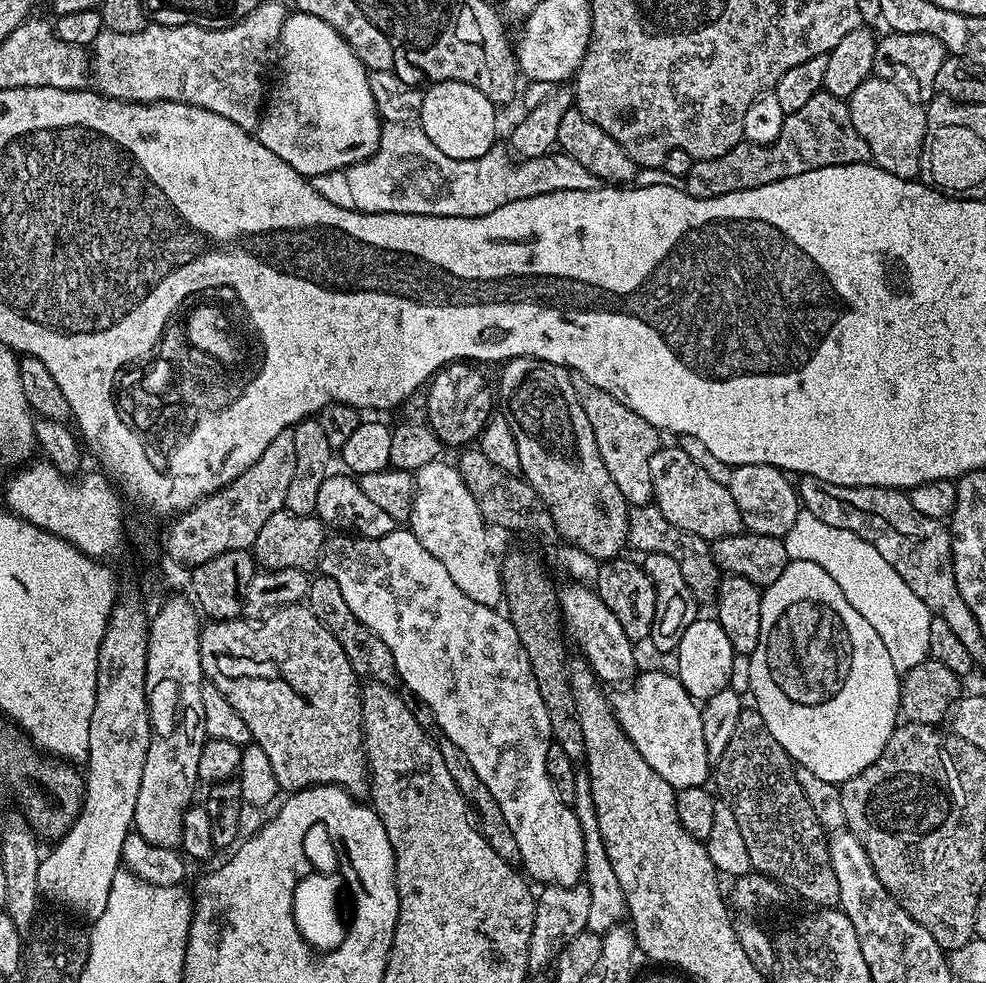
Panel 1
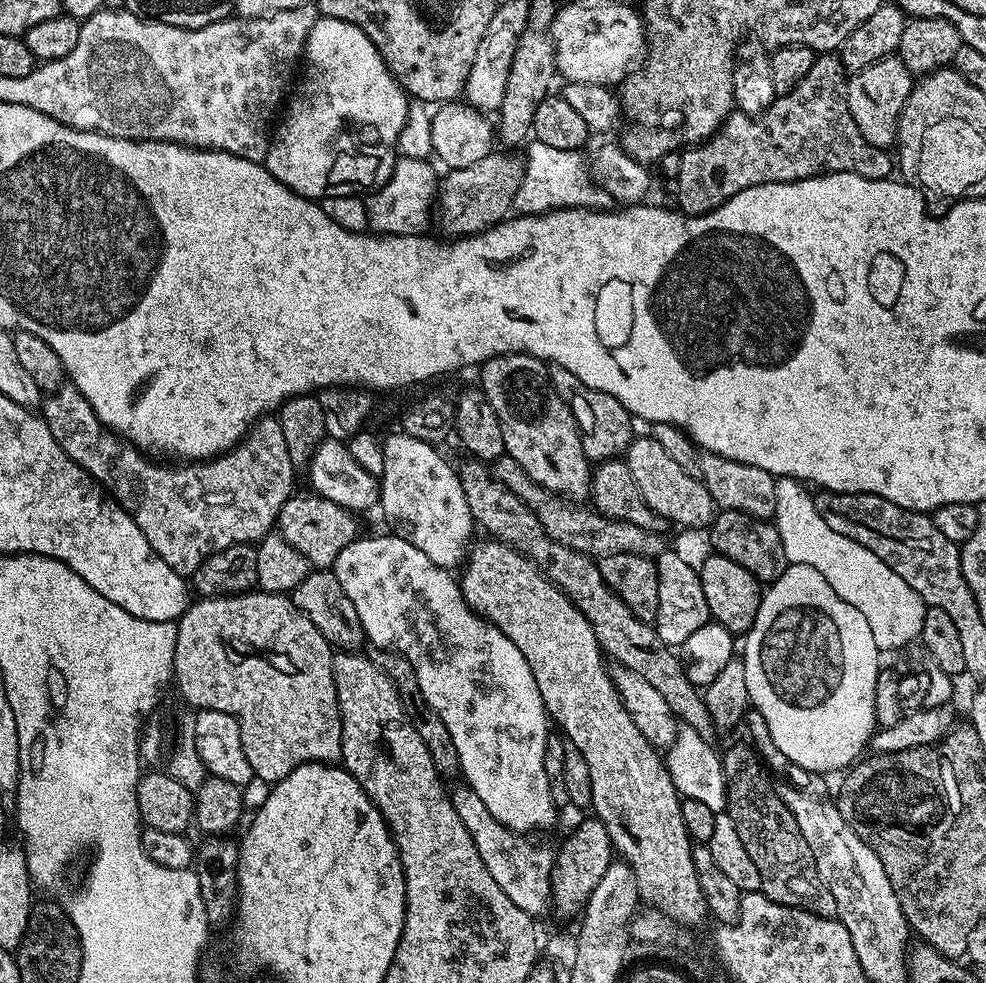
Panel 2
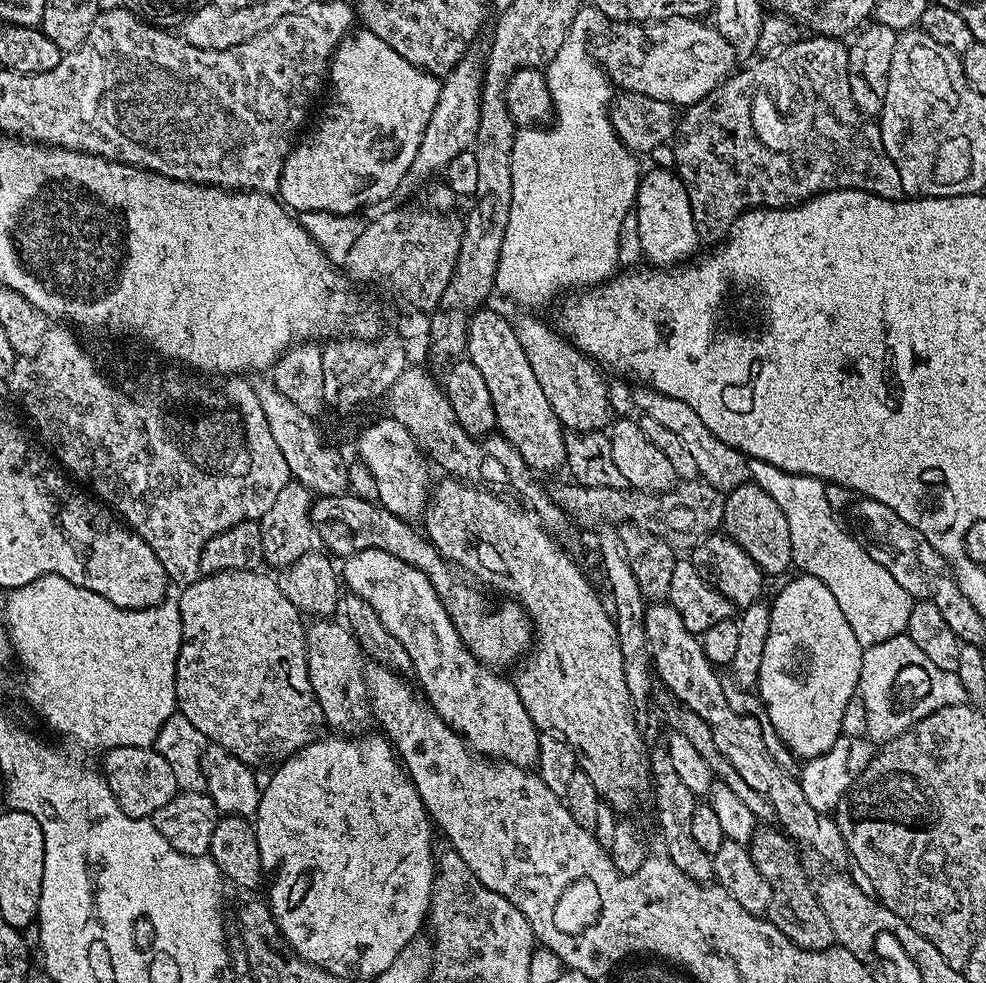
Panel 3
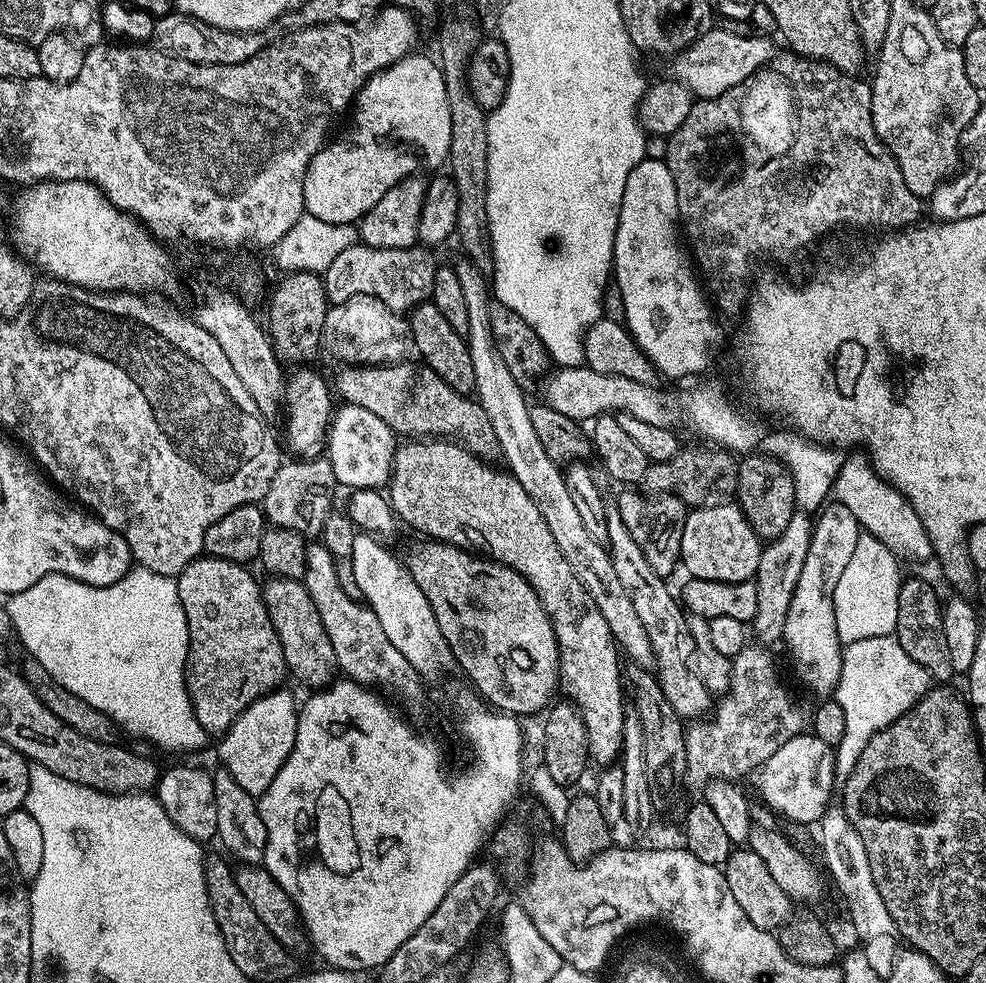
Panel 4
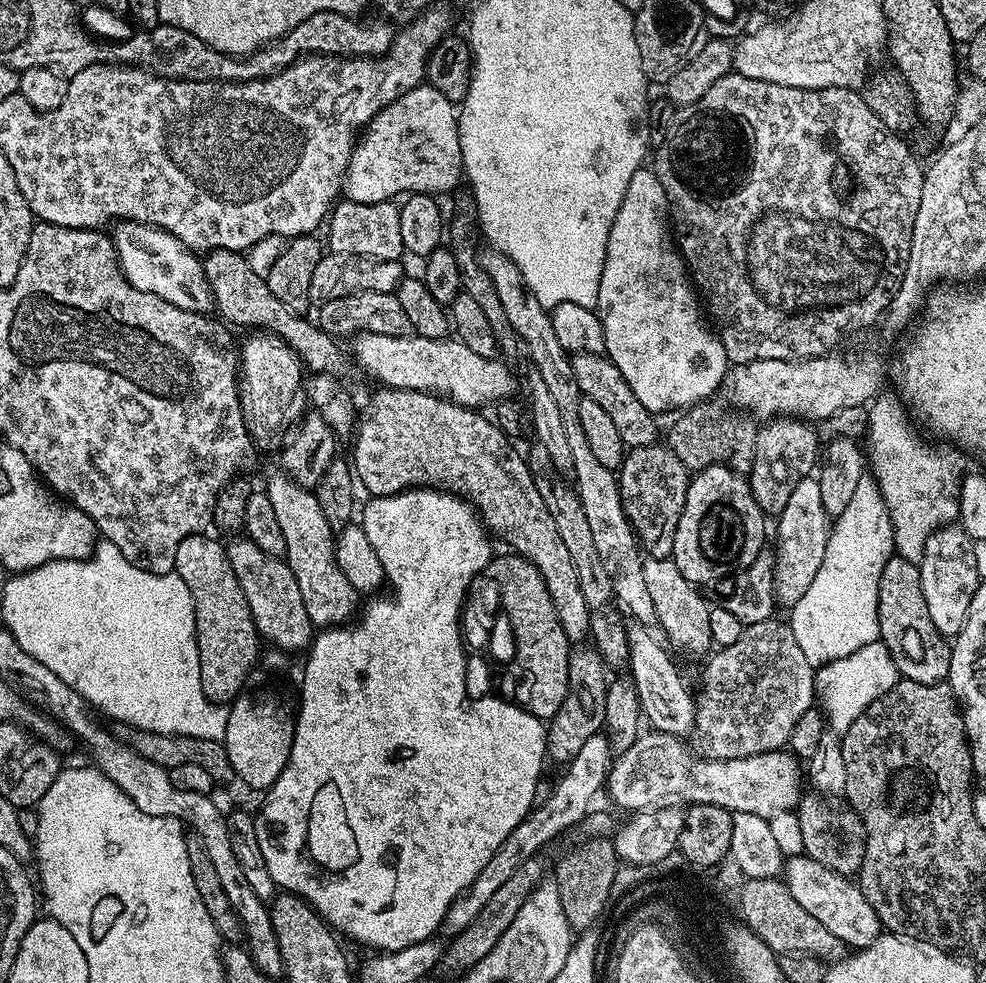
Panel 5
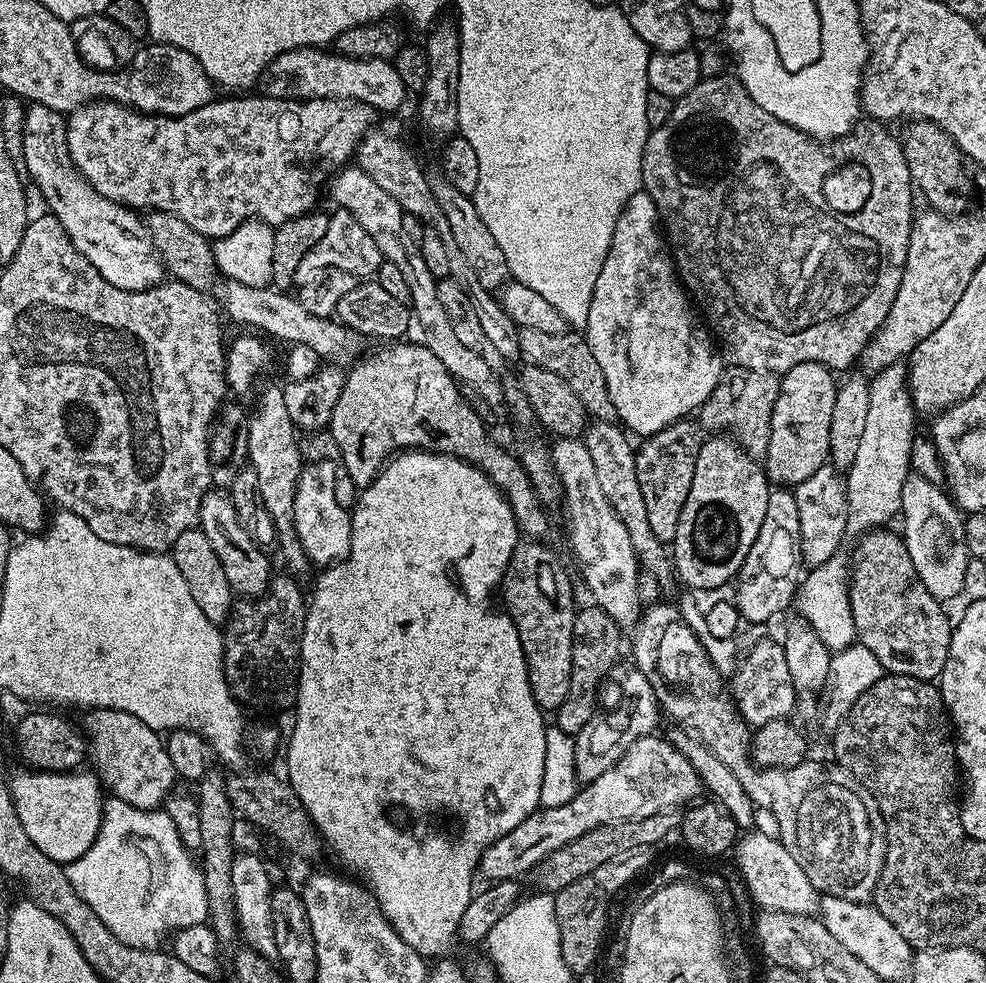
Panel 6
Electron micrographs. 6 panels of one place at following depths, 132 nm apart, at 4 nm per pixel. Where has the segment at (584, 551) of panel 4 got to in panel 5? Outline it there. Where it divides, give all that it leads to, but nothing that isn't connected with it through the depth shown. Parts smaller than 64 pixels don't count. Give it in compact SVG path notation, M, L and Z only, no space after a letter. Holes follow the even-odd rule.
M631 623L627 630L628 673L633 678L645 721L655 731L685 737L695 724L696 703L684 684L673 660L666 654L665 645L651 636L645 625Z

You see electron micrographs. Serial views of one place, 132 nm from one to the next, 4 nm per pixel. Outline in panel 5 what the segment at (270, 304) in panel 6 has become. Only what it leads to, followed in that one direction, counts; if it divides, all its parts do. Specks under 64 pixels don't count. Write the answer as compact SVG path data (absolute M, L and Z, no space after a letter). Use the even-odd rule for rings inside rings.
M362 332L351 341L352 352L356 360L373 376L380 380L381 385L389 388L409 388L415 392L434 392L445 400L452 400L464 408L483 409L483 404L489 406L509 399L516 388L516 376L500 361L500 358L482 358L482 354L474 354L470 346L466 346L458 338L422 338L415 334L406 336L388 336L385 332Z

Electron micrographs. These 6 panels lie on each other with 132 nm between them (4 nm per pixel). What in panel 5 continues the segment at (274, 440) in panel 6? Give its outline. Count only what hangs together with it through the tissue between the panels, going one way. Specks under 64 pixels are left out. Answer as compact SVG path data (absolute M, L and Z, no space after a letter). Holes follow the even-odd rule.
M277 470L269 478L266 491L274 505L278 526L282 526L282 538L286 538L283 559L287 560L290 570L294 570L294 579L298 581L298 591L302 594L302 603L306 605L306 614L310 614L310 622L314 626L347 625L358 612L358 589L350 586L346 574L342 574L338 566L334 530L326 522L322 506L318 506L315 491L303 488L283 470Z

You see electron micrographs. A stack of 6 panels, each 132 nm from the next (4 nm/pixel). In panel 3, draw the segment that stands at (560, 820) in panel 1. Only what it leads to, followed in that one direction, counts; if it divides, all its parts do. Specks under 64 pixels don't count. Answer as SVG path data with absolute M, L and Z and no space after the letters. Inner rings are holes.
M362 550L342 564L347 591L358 594L378 612L382 626L406 646L412 672L424 687L427 703L456 731L473 752L520 768L535 765L540 732L534 726L518 690L507 675L487 668L462 642L446 606L438 598L430 578L414 566L386 554L386 550Z

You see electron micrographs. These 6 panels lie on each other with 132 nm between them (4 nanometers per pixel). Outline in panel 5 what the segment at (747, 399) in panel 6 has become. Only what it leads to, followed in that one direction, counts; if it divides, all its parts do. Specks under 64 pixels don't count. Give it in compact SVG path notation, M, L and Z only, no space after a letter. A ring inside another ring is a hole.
M701 403L675 417L677 420L672 424L672 433L666 437L669 450L687 466L689 473L692 474L715 464L726 464L733 472L741 474L751 472L754 466L757 421L744 414L734 413L740 416L732 414L731 407L723 408L720 404L712 403Z

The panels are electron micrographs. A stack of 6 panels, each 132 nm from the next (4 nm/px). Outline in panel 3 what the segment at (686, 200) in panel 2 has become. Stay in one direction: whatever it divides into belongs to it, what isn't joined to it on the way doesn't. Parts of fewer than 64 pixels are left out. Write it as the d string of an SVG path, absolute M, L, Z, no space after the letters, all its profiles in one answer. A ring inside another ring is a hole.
M819 34L809 35L802 38L798 42L794 42L790 46L786 46L784 53L784 62L788 64L810 64L814 78L824 78L824 82L820 80L820 84L824 84L824 114L828 116L814 116L814 130L806 131L806 140L804 144L800 144L798 148L791 150L774 150L773 147L766 146L762 139L758 138L757 131L748 128L752 117L751 103L754 102L754 90L750 90L752 78L750 74L746 74L743 70L737 71L735 74L723 80L718 87L710 90L710 94L706 94L706 98L702 98L698 102L687 105L683 109L682 115L679 117L678 123L675 125L674 147L676 149L676 167L674 169L680 181L686 186L686 198L690 198L690 214L694 214L694 226L696 227L697 237L701 241L712 240L711 242L719 242L728 235L732 229L732 223L747 212L749 208L793 208L796 204L808 200L811 196L816 196L819 192L829 192L835 188L857 188L863 192L870 194L878 194L887 200L905 199L906 193L902 186L902 178L898 178L898 166L894 166L894 162L890 162L890 154L886 154L886 150L882 146L882 138L880 137L879 127L871 119L868 119L860 113L858 106L854 106L854 98L850 98L850 78L848 77L848 50L843 39L834 36L822 36Z

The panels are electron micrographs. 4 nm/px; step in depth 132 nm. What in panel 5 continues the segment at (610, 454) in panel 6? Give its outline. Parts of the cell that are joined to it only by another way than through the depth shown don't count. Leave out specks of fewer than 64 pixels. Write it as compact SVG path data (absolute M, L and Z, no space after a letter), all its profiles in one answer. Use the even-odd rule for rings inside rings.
M645 557L643 564L643 578L646 581L646 590L653 599L654 612L657 625L662 626L668 640L678 650L690 656L705 657L713 647L710 634L710 608L709 601L699 593L701 592L679 570L675 560L671 558L654 559Z

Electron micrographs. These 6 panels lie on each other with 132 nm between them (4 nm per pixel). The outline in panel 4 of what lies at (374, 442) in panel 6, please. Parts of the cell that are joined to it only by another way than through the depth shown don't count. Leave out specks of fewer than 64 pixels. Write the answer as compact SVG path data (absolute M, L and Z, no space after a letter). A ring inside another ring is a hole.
M412 438L407 442L401 443L396 449L394 458L392 459L392 475L389 476L386 485L386 495L388 503L392 505L393 512L401 521L404 520L412 528L417 528L420 532L425 532L425 537L431 538L437 542L445 544L454 544L457 546L467 545L469 549L475 550L480 554L487 554L491 559L496 560L499 564L510 566L516 572L521 572L526 578L526 582L530 582L530 586L534 586L534 594L538 594L538 598L542 602L542 606L546 610L546 614L552 619L554 626L554 634L558 642L558 650L560 651L560 682L558 685L561 693L565 692L567 699L576 705L576 709L582 714L582 718L586 722L586 738L588 739L588 755L593 765L599 766L611 765L613 761L619 757L621 749L624 747L624 710L626 707L626 688L620 685L620 660L621 653L618 651L617 642L610 632L606 621L602 618L602 613L594 604L593 598L587 593L586 586L575 576L574 570L570 568L569 562L562 556L562 551L558 548L558 543L554 542L554 537L550 534L550 529L546 526L546 521L539 513L538 506L535 505L534 499L522 488L522 483L518 482L510 471L503 467L491 468L491 463L485 462L475 452L468 451L463 444L453 442L448 438Z

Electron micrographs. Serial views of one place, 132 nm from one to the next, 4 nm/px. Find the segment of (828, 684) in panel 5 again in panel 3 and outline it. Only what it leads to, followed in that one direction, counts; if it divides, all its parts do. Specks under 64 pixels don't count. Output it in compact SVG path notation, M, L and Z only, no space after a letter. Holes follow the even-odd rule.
M906 634L865 647L858 699L862 705L863 727L868 727L867 739L873 742L890 741L895 736L901 736L907 728L914 727L922 718L934 714L934 710L966 704L970 700L958 674L934 666L934 662L930 662L930 658L926 658L926 654L922 654L922 650L918 650L918 645ZM903 692L912 693L908 700L900 701Z

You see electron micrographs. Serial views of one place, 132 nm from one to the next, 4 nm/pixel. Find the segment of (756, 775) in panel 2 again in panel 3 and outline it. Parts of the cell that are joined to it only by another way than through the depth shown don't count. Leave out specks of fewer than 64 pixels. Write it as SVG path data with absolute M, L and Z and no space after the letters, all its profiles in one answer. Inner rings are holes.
M761 827L752 836L750 851L754 858L754 866L758 866L762 878L770 882L772 891L772 908L774 923L786 938L790 938L798 947L806 950L830 948L836 944L834 930L830 930L830 922L826 914L822 914L820 903L816 901L816 889L813 881L808 881L808 872L800 861L797 845L779 827Z

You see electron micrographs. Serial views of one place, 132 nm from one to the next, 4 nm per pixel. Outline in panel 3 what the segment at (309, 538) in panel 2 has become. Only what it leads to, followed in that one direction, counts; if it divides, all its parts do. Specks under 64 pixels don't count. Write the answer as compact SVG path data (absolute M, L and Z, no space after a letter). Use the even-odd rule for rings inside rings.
M345 494L343 496L321 496L313 499L312 524L315 526L316 532L320 535L320 544L333 557L347 558L358 554L362 550L373 548L374 550L386 550L386 554L394 554L394 558L402 558L402 562L406 562L410 566L422 570L422 574L426 574L426 578L430 578L430 584L434 586L434 590L438 594L442 606L446 606L446 614L450 614L450 618L454 622L454 630L458 630L462 642L471 650L474 658L478 658L487 668L508 670L504 668L510 667L512 663L515 665L525 655L526 649L530 644L530 621L524 609L512 602L504 602L504 605L499 608L494 601L487 600L483 596L485 593L475 583L469 582L467 579L464 579L465 581L459 580L455 576L457 573L454 571L453 565L449 564L440 555L440 551L433 546L431 540L428 539L423 531L417 530L415 532L412 529L415 527L409 521L402 520L394 514L390 514L390 510L380 507L379 503L371 500L363 500L351 494Z

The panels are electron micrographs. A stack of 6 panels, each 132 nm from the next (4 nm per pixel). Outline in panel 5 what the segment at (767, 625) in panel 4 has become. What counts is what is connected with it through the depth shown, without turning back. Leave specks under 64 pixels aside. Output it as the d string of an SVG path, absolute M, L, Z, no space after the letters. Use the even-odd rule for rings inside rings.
M815 475L803 476L790 493L786 502L786 510L782 510L776 524L776 548L773 562L773 582L776 603L784 610L792 609L810 590L810 582L818 575L822 567L822 558L826 558L828 538L832 534L833 521L826 514L826 506L822 506L822 486Z

